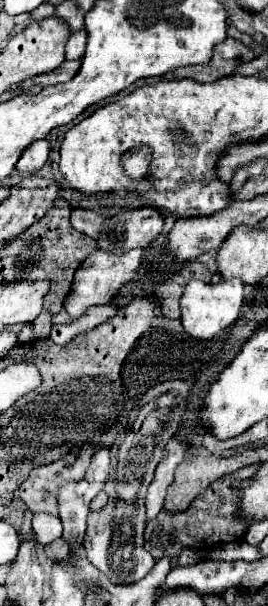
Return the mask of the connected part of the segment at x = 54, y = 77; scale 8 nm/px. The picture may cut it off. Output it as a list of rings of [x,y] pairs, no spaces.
[[[63,61],[55,71],[49,71],[49,73],[43,73],[43,75],[35,75],[31,79],[27,79],[25,83],[21,83],[17,89],[27,89],[31,85],[57,85],[57,83],[67,83],[71,77],[75,77],[75,73],[79,71],[79,65],[81,61]]]

